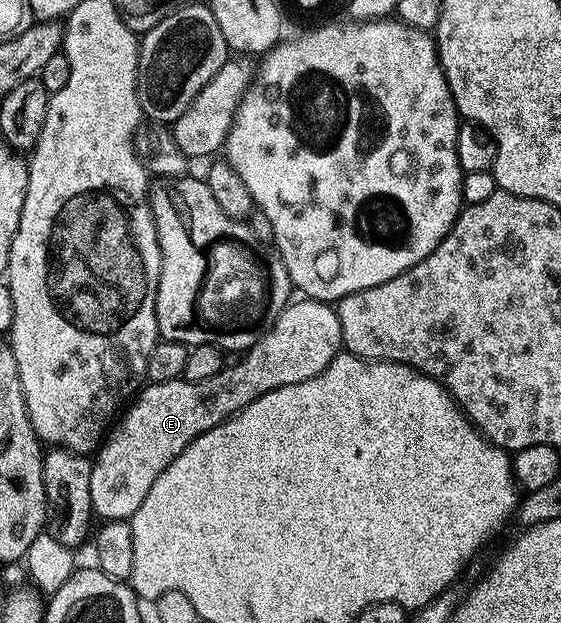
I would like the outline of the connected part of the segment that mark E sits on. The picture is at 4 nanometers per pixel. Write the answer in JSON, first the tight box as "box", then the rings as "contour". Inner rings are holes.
{"box":[89,299,343,521],"contour":[[[295,299],[279,312],[277,319],[267,328],[267,332],[261,335],[261,339],[257,339],[257,343],[253,343],[253,347],[236,360],[240,360],[236,365],[228,364],[217,375],[213,375],[213,379],[180,379],[144,384],[118,418],[119,426],[116,429],[114,426],[106,434],[91,461],[89,495],[94,516],[105,521],[127,521],[137,511],[137,507],[145,503],[145,495],[149,487],[153,487],[157,475],[161,475],[161,471],[165,471],[165,467],[169,467],[169,463],[173,463],[173,459],[177,459],[177,455],[181,455],[181,451],[185,451],[185,447],[189,447],[189,443],[193,443],[197,435],[217,427],[228,417],[234,417],[246,405],[277,387],[313,379],[318,373],[325,371],[329,363],[333,363],[333,359],[342,349],[343,336],[338,312],[325,301]]]}

